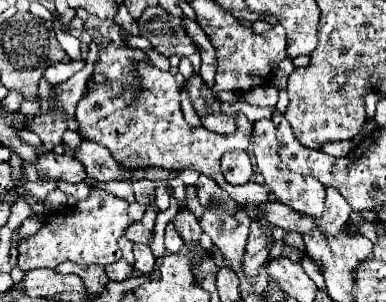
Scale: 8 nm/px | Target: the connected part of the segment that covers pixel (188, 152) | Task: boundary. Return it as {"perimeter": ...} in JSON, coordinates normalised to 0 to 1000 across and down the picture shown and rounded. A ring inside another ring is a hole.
{"perimeter":[[[360,205],[355,238],[370,265],[370,298],[355,311],[308,318],[308,285],[288,272],[282,285],[251,278],[241,298],[225,298],[220,318],[199,344],[194,391],[210,411],[205,444],[236,470],[272,483],[293,523],[313,550],[339,556],[427,556],[427,563],[479,563],[500,556],[510,570],[536,576],[562,613],[585,632],[598,656],[622,675],[642,669],[689,672],[699,662],[699,629],[661,603],[624,616],[588,606],[573,576],[573,517],[604,490],[640,490],[645,457],[655,444],[655,411],[640,397],[630,371],[609,384],[609,437],[598,444],[560,444],[541,437],[526,417],[490,417],[474,391],[464,351],[464,285],[438,238],[417,238],[396,212]]]}

